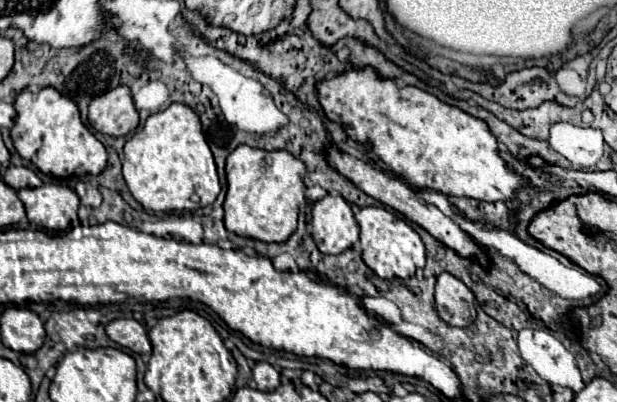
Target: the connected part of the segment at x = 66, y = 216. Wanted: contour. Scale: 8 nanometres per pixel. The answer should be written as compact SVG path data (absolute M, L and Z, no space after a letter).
M43 184L39 188L25 188L17 192L19 200L25 204L29 222L50 232L64 232L71 230L79 224L78 209L79 196L63 184Z

